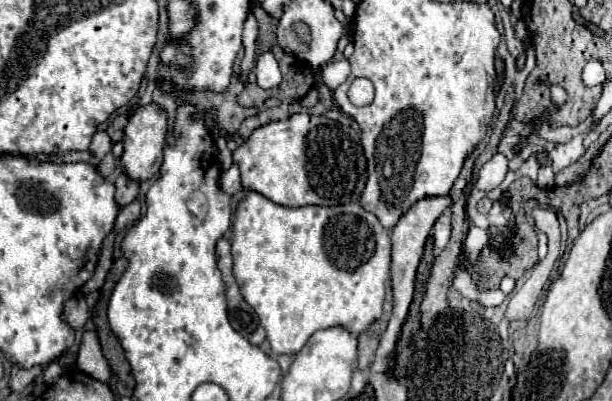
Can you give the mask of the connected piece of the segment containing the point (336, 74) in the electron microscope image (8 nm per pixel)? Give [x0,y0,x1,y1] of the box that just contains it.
[321,59,351,91]

